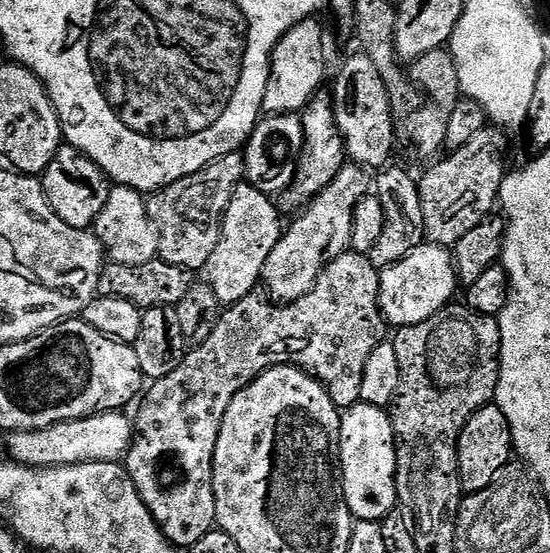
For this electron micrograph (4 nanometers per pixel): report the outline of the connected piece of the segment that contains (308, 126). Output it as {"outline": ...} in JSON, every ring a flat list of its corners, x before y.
{"outline":[[319,92,318,96,313,97,305,109,301,110,300,116,303,125,303,141,300,152,297,154,298,166,292,169,292,180,284,193,284,197,287,197,292,204,298,205,297,207,313,201,320,190,328,187,332,179,336,179,336,175,348,161,346,144,342,141,334,118,334,103,329,92]]}

